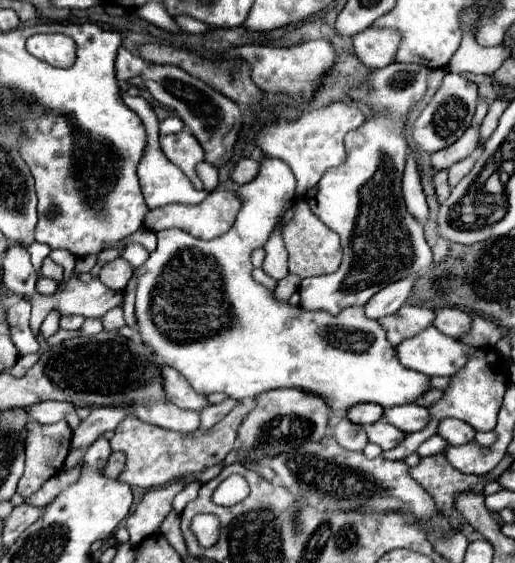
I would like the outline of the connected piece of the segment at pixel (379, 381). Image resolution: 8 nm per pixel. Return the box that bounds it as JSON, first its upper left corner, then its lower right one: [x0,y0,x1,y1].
[135,158,431,410]

